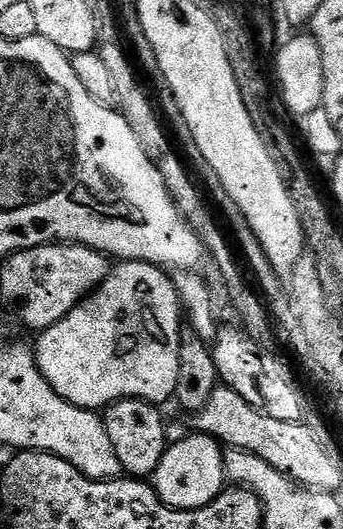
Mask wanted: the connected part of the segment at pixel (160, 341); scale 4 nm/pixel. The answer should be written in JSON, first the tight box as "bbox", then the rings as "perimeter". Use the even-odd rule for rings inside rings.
{"bbox":[35,261,183,410],"perimeter":[[[127,261],[110,268],[105,282],[84,297],[59,323],[40,330],[35,344],[37,366],[51,387],[67,403],[80,409],[104,410],[116,401],[138,397],[141,401],[170,400],[179,379],[179,351],[183,332],[182,298],[169,282],[164,268],[147,261]]]}

